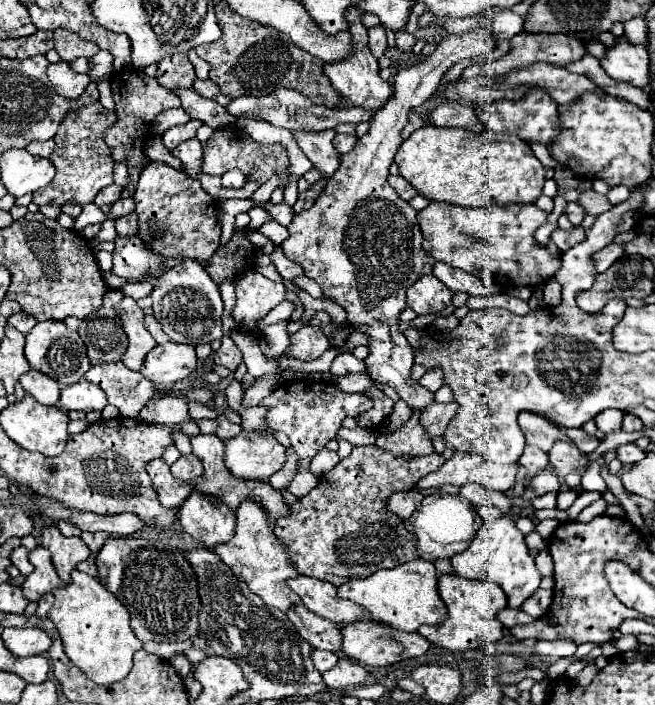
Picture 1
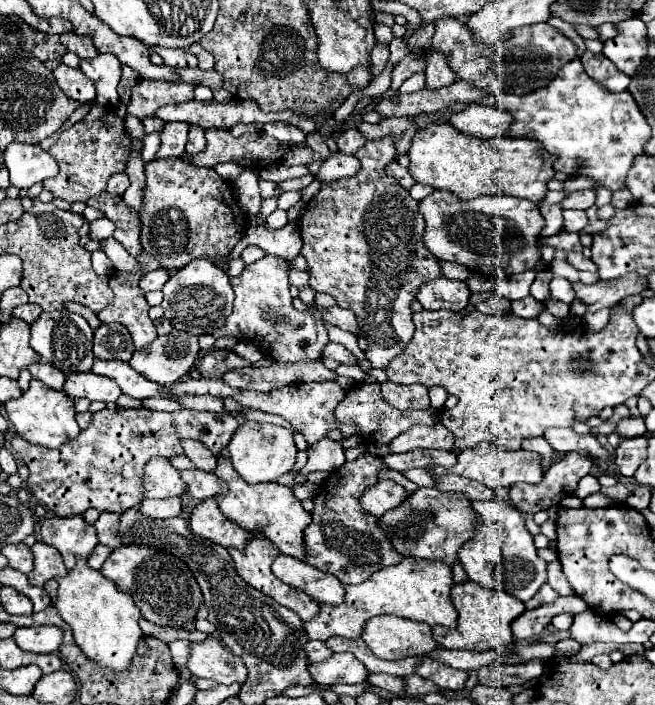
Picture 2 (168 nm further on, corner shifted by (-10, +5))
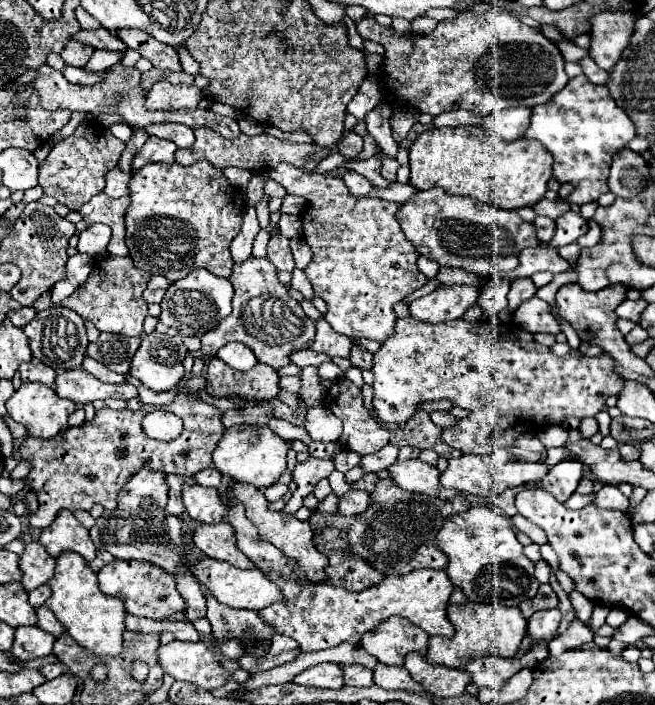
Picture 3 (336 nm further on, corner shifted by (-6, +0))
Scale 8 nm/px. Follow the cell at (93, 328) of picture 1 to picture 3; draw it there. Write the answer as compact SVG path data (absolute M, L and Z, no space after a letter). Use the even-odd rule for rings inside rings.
M101 333L95 343L89 343L87 355L101 361L105 367L109 367L115 373L127 373L131 357L139 349L139 345L141 345L141 337Z

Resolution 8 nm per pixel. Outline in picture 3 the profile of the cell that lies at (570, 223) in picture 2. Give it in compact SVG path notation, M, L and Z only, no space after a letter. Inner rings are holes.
M567 211L567 215L561 215L559 219L555 219L555 225L557 225L557 231L549 243L553 247L575 243L583 233L589 231L589 223L575 211Z

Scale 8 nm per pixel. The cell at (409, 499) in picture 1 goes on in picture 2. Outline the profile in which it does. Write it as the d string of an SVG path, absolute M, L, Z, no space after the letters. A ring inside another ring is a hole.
M381 480L369 490L365 490L361 504L363 508L373 514L373 516L383 516L387 510L393 510L395 506L401 506L401 502L407 500L407 494L403 486L391 482L391 480Z

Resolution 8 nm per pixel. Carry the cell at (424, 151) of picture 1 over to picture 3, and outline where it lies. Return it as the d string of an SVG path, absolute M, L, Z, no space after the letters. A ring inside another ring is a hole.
M483 125L429 129L409 149L411 185L415 189L441 187L449 195L467 195L499 209L533 207L543 199L551 175L551 153L535 141L503 141L487 135Z

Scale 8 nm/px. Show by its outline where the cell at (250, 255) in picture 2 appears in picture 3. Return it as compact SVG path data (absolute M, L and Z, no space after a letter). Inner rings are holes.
M259 231L259 235L253 241L253 257L265 257L265 247L269 241L269 233L267 231Z

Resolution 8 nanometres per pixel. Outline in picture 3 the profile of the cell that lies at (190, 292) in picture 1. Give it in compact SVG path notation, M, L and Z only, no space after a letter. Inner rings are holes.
M197 269L191 275L187 275L181 281L175 281L169 289L167 295L161 301L161 323L167 327L179 329L181 335L195 335L201 337L207 331L215 329L219 321L231 311L231 299L233 299L233 285L229 279L211 275L207 269Z

